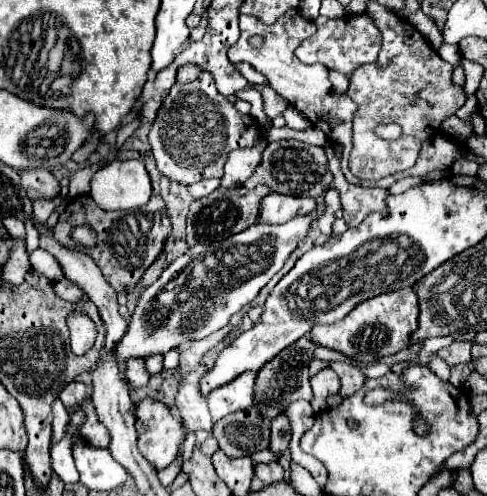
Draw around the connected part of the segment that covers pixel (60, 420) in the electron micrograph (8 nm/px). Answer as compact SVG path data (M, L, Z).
M57 398L57 402L53 402L53 436L51 436L51 446L55 446L63 436L65 436L65 430L67 430L67 424L69 424L69 414L65 412L61 400Z

